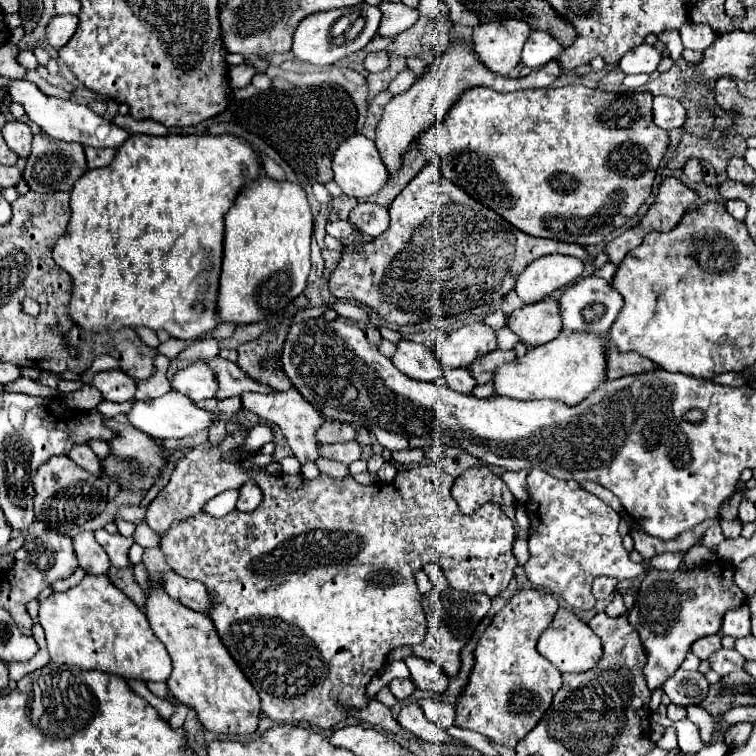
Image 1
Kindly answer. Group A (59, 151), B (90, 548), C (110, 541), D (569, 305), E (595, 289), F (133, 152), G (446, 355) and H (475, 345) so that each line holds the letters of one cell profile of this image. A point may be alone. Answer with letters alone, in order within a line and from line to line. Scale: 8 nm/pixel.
A
B
C
D E
F
G H

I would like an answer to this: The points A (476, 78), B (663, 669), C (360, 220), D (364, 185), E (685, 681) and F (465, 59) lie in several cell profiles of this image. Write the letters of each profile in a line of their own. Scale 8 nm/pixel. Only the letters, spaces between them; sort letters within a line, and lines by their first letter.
A F
B
C
D
E

